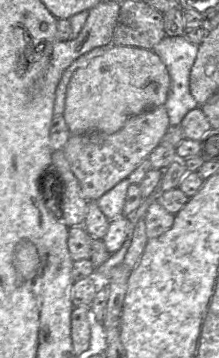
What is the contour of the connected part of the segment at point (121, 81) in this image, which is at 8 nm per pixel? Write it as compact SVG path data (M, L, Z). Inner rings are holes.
M114 44L106 46L108 48L102 55L93 58L86 66L73 73L67 86L63 117L71 135L90 132L114 134L130 117L164 105L166 102L170 77L165 65L152 50Z

